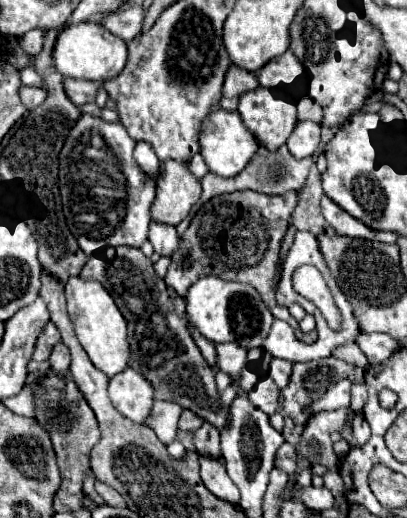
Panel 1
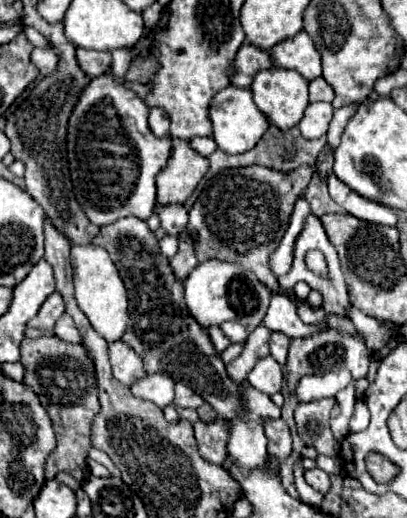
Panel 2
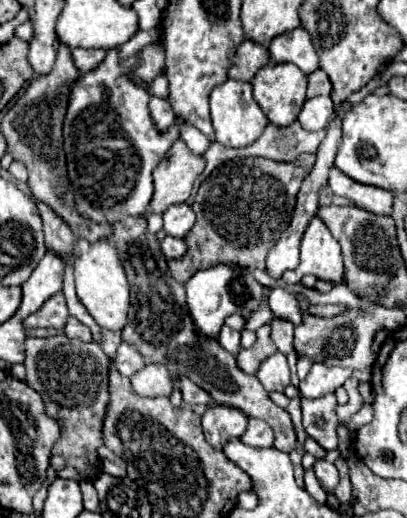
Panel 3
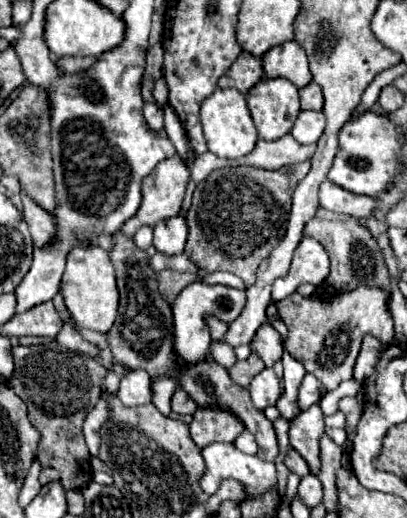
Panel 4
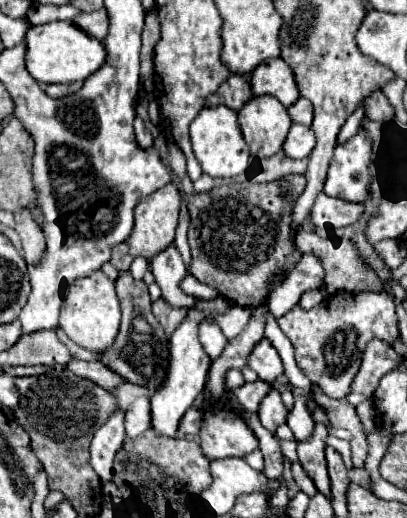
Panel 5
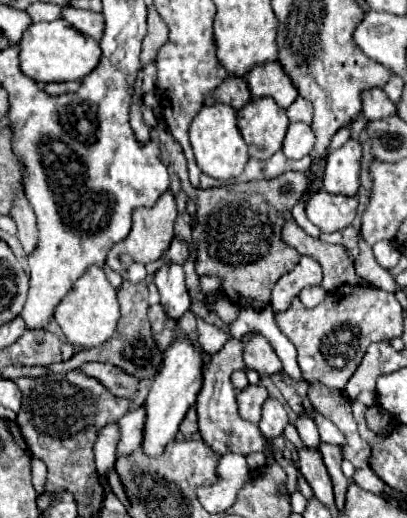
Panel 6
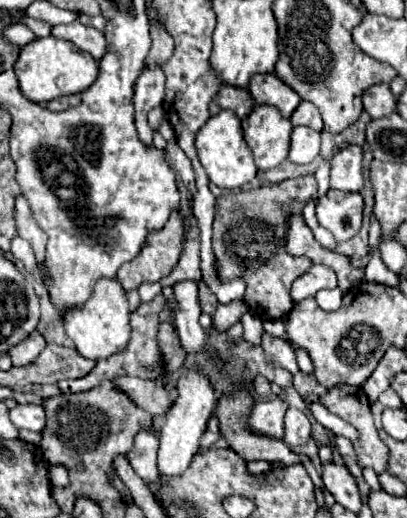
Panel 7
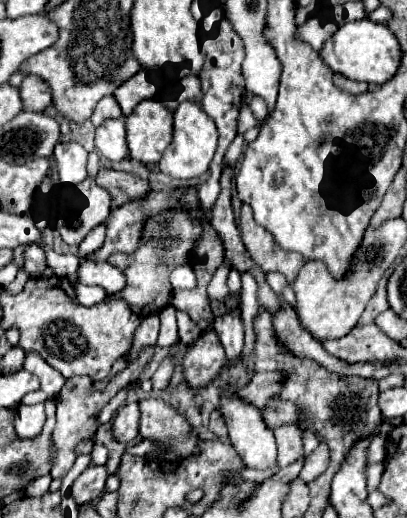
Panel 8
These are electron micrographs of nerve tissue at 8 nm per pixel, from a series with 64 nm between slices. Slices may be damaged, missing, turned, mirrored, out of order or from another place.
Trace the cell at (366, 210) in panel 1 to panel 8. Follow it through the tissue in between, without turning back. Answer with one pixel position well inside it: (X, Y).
(71, 159)

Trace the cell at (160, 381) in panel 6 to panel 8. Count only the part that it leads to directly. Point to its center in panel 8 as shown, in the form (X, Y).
(255, 444)

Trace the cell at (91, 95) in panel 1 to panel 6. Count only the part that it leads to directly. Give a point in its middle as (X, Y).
(58, 88)

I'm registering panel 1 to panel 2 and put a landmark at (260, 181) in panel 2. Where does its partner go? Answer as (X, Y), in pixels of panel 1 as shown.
(250, 204)

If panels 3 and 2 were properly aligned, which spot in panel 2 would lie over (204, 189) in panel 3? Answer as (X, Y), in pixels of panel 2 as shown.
(201, 195)

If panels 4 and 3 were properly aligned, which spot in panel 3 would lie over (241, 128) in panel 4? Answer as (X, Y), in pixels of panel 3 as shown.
(247, 117)

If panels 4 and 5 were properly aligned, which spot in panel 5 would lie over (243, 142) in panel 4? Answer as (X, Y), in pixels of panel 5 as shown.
(236, 160)

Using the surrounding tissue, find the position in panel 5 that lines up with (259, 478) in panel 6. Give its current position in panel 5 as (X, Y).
(259, 478)

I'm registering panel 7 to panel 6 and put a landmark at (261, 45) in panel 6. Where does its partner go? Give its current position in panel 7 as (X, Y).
(264, 52)

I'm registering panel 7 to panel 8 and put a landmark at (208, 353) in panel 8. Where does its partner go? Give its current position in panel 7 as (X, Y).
(216, 363)

